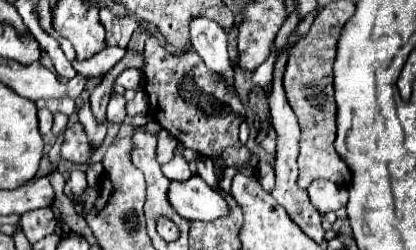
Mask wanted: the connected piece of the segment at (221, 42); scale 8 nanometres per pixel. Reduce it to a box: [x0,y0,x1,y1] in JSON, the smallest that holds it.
[190,17,234,93]

